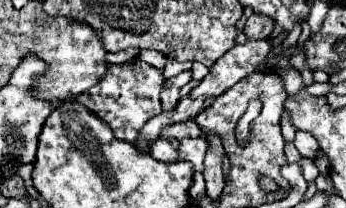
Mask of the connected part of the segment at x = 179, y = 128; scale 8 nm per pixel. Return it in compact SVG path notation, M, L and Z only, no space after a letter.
M195 119L169 125L169 127L165 127L165 129L161 131L161 137L163 137L163 139L177 139L177 141L179 141L179 139L185 139L185 137L197 139L197 137L201 137L201 135L203 135L203 131L201 131L199 125L195 123Z

